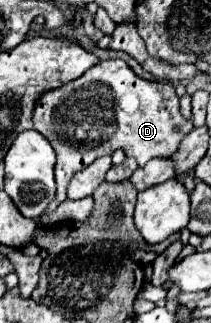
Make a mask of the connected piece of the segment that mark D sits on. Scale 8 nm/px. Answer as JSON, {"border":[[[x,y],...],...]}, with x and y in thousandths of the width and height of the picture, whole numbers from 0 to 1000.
{"border":[[[564,180],[469,192],[384,241],[204,291],[175,310],[156,384],[270,477],[270,607],[223,656],[318,613],[327,557],[460,489],[583,458],[659,514],[687,514],[725,489],[801,489],[848,458],[867,421],[915,402],[915,378],[867,365],[848,341],[848,297],[820,260],[678,248]]]}

